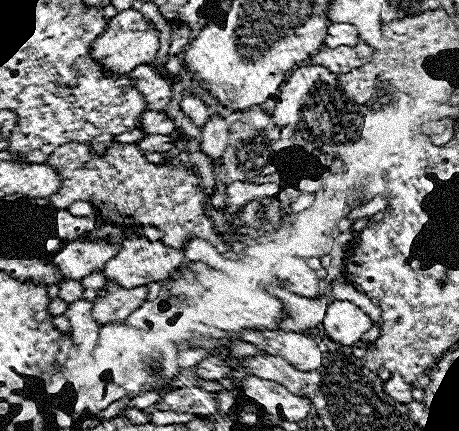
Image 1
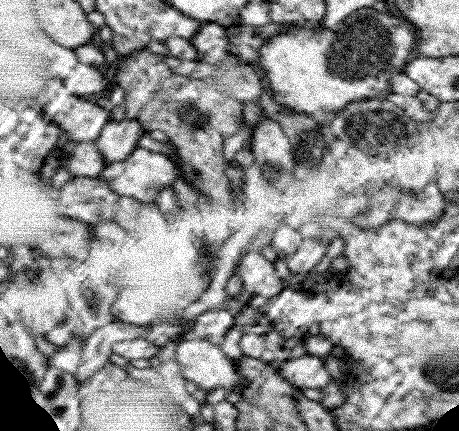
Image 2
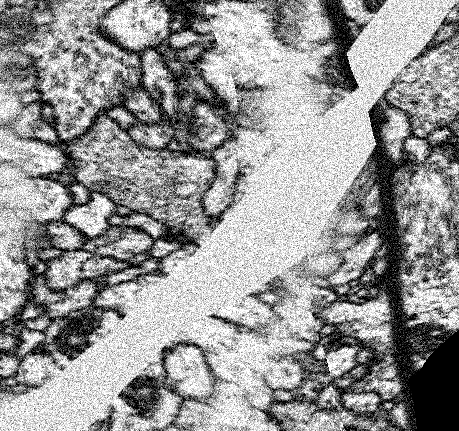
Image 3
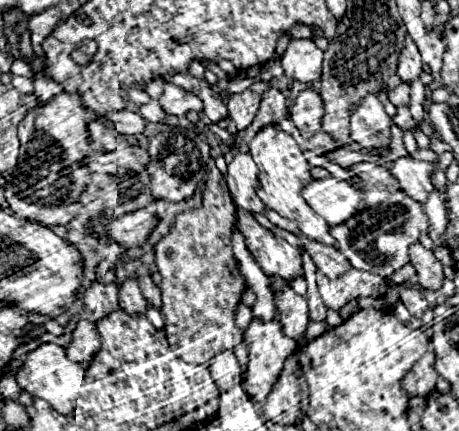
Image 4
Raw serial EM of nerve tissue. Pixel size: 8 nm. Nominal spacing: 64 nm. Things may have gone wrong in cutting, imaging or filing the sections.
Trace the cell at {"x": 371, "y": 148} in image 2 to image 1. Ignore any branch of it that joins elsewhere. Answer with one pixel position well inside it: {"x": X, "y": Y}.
{"x": 312, "y": 101}

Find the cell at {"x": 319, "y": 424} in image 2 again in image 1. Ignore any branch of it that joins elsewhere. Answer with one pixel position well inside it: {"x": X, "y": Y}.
{"x": 399, "y": 390}

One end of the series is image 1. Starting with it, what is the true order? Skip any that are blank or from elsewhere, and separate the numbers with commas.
1, 4, 3, 2

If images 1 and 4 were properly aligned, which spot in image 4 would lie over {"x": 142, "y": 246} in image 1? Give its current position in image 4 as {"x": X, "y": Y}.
{"x": 248, "y": 246}

